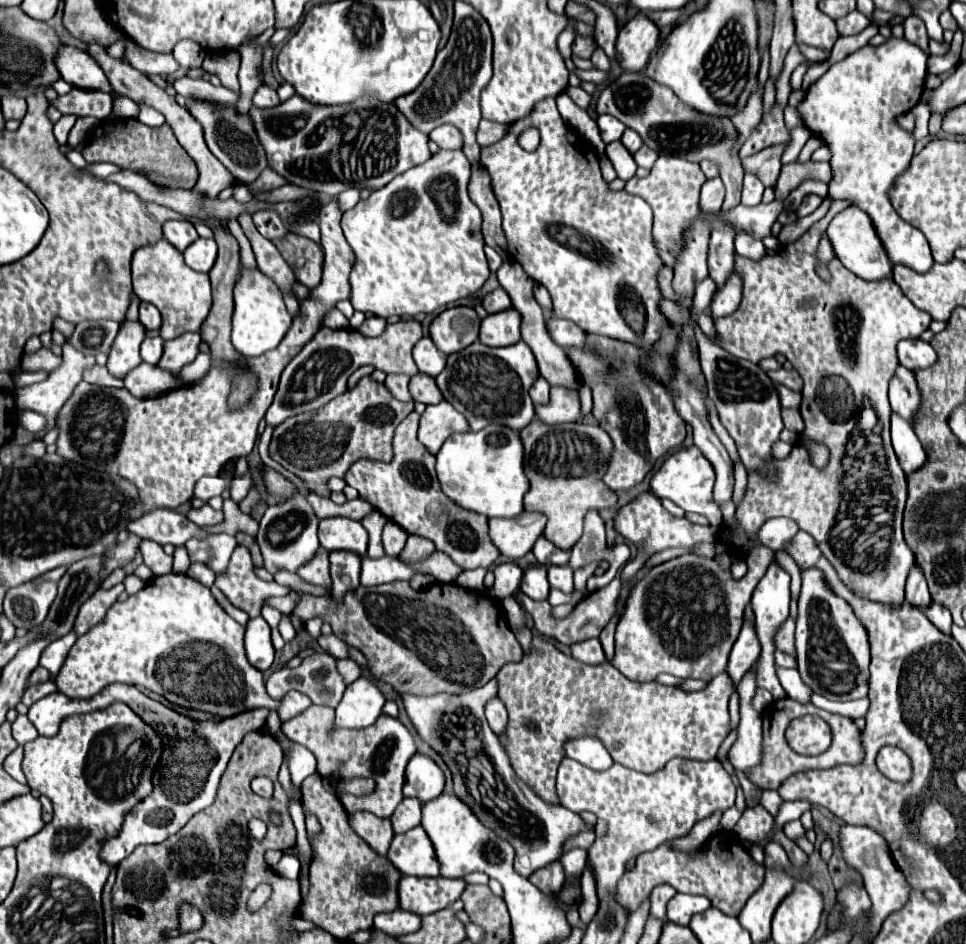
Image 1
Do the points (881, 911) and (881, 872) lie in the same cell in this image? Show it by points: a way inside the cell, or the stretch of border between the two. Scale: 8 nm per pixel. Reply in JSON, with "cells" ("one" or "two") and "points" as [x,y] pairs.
{"cells":"one","points":[[876,892]]}

